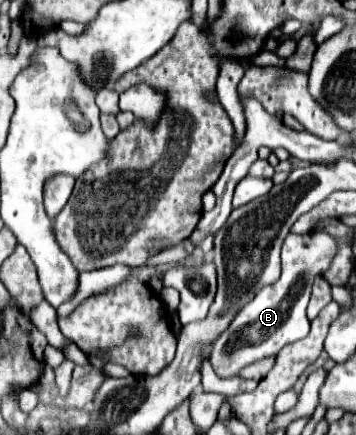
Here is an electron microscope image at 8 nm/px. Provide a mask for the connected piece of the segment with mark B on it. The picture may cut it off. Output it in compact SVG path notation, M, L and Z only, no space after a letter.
M314 231L306 235L288 235L282 247L282 275L274 285L264 287L248 307L236 315L236 321L230 323L228 331L216 339L210 353L210 363L218 377L236 377L242 367L278 355L278 351L294 341L300 341L310 331L310 321L306 317L306 305L310 299L312 283L318 275L324 275L330 269L334 255L338 253L338 241L324 233Z

